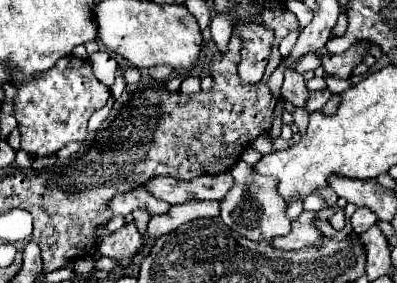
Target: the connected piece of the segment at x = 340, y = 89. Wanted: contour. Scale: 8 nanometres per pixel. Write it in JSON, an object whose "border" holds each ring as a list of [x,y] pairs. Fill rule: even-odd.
{"border":[[[324,73],[324,77],[326,77],[326,85],[332,93],[344,93],[350,87],[350,83],[346,79],[338,79],[338,77],[328,75],[328,73]]]}

